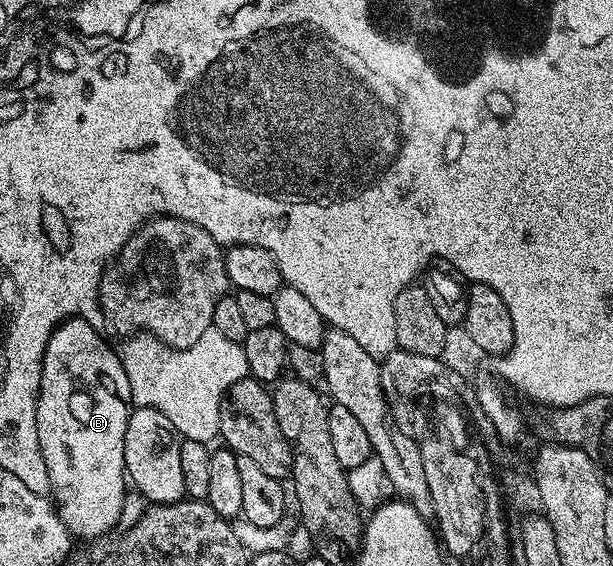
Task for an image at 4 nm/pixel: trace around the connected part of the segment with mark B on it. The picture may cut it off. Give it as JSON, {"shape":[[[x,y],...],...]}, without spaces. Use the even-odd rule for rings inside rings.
{"shape":[[[84,316],[70,317],[53,332],[43,355],[43,371],[37,396],[37,434],[43,473],[47,485],[53,488],[51,497],[57,513],[74,538],[101,537],[109,532],[112,534],[117,527],[119,511],[123,511],[123,499],[127,492],[123,439],[133,399],[129,377],[125,373],[120,352],[116,348],[112,349],[89,321],[92,320]]]}

